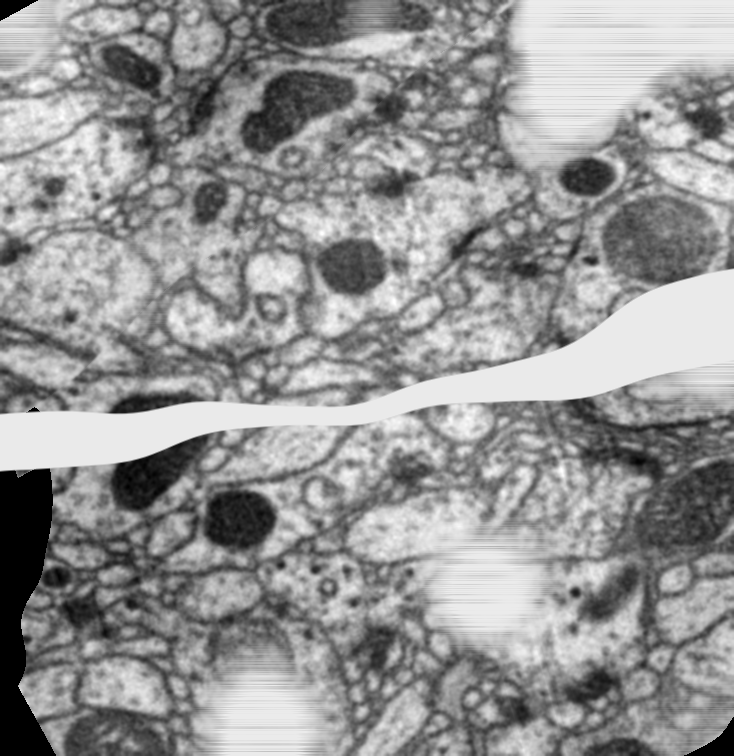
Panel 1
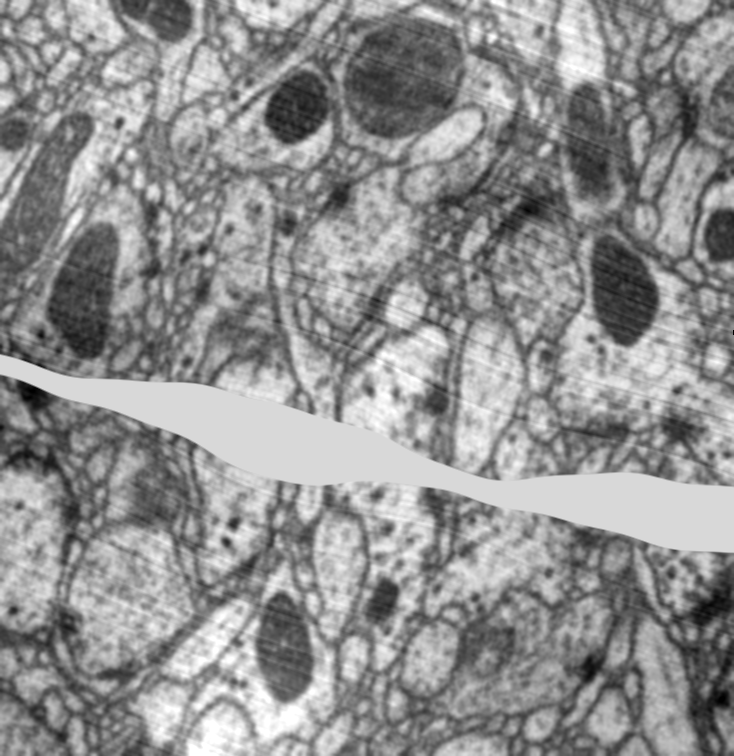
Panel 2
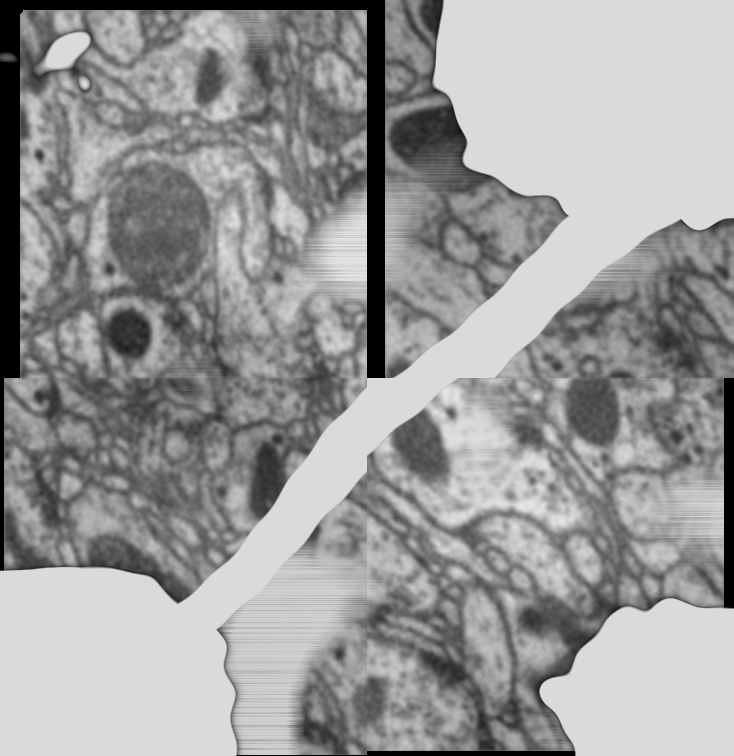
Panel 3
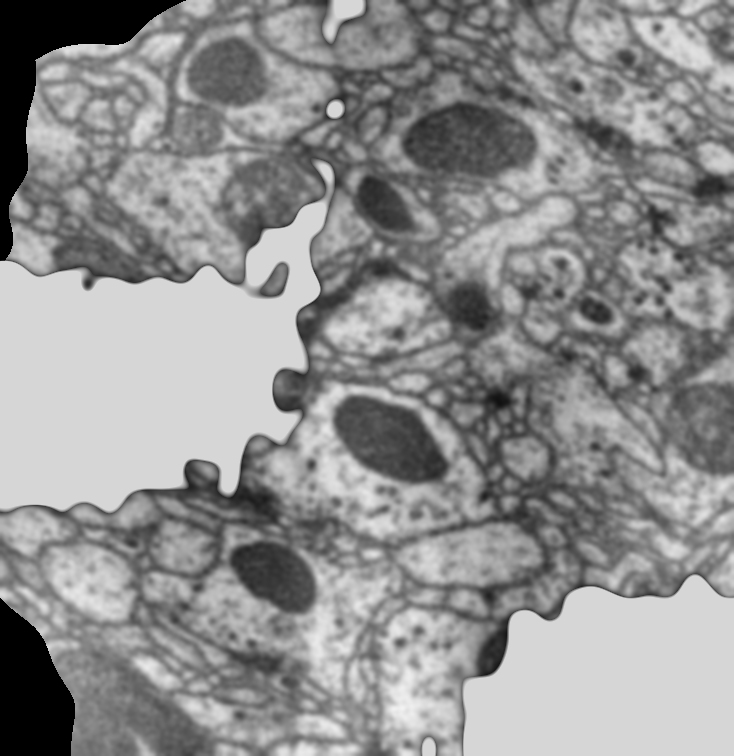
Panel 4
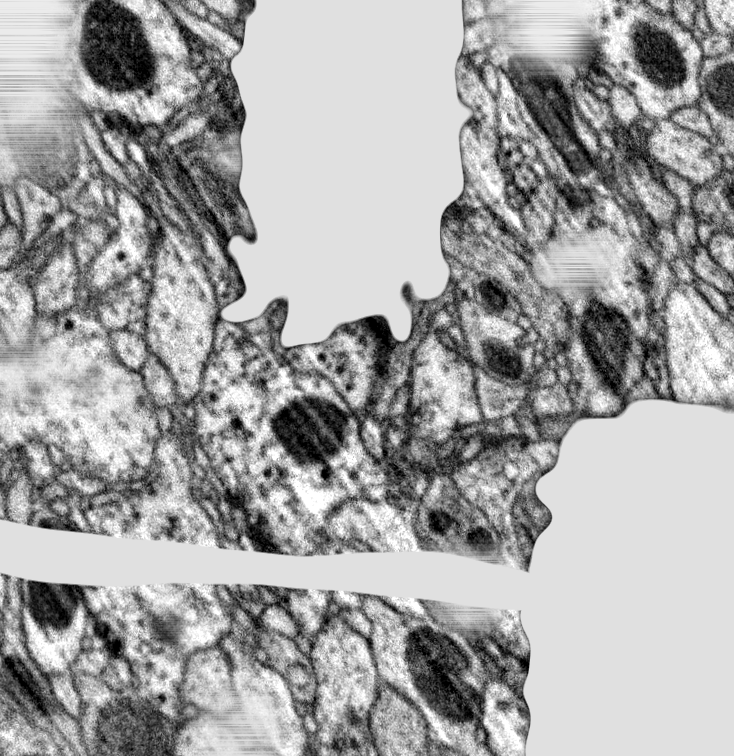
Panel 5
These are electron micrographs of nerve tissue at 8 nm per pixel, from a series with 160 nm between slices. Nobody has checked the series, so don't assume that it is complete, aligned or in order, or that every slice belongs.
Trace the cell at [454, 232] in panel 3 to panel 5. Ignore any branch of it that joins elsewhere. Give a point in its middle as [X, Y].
[131, 350]

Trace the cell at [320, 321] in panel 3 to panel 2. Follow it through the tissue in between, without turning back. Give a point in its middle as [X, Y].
[408, 305]

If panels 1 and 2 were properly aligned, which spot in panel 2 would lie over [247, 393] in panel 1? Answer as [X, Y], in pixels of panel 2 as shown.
[290, 555]

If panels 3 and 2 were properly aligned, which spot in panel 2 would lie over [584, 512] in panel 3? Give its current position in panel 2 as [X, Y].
[409, 611]

